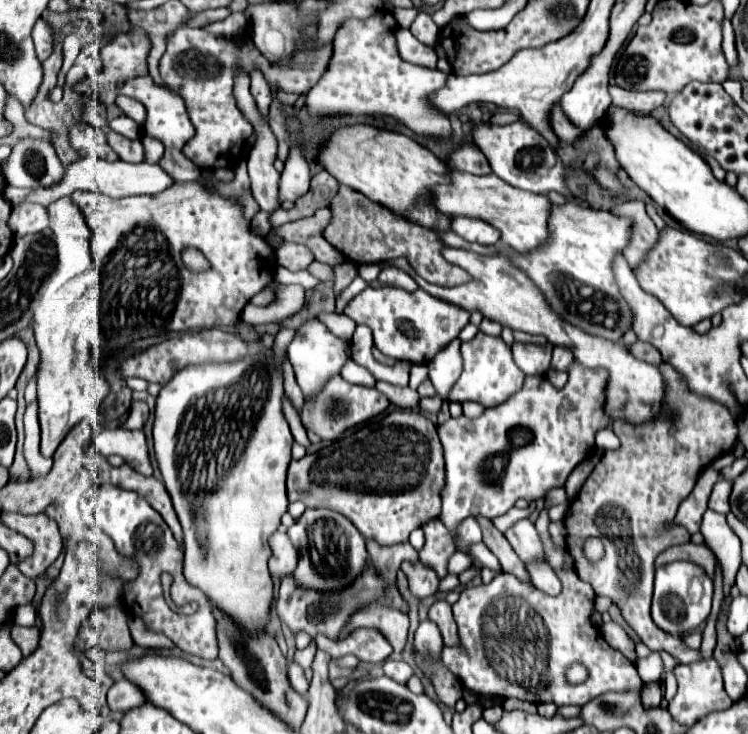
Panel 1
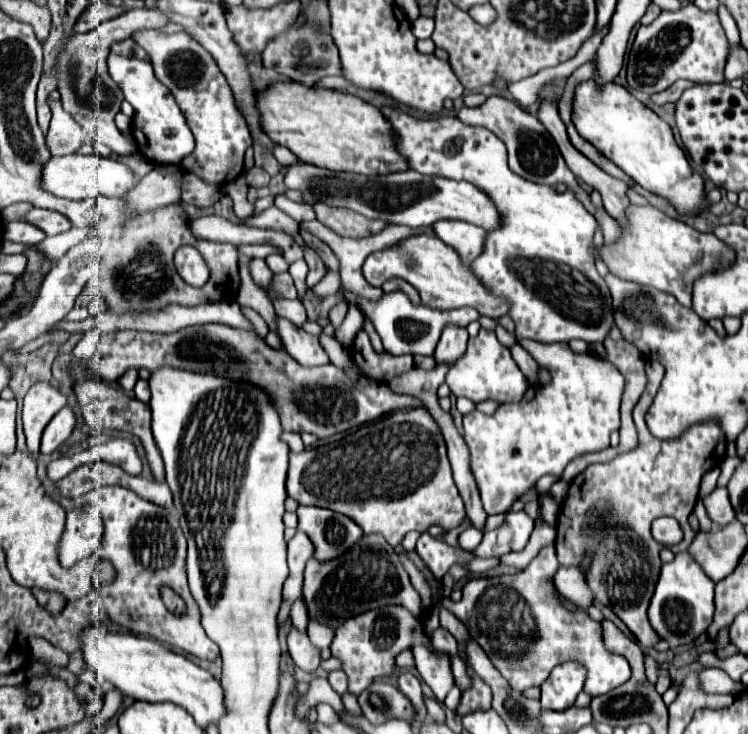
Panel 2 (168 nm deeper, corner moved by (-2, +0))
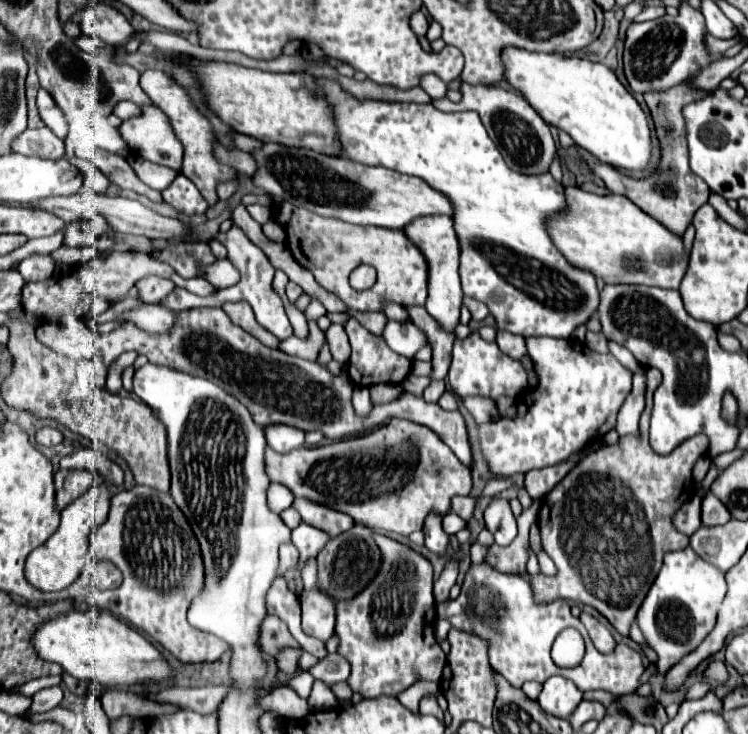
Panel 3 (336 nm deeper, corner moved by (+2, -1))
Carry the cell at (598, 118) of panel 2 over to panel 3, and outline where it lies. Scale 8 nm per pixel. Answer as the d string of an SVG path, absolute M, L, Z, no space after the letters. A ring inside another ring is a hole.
M519 48L503 52L507 82L523 92L537 114L559 130L565 130L575 144L627 174L643 172L653 154L653 140L647 116L631 92L605 66L563 54L541 54Z

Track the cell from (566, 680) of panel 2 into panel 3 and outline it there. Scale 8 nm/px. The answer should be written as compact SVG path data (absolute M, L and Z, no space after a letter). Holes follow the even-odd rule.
M551 676L547 682L543 682L543 690L537 698L541 708L557 718L569 718L577 704L581 702L583 692L563 676Z

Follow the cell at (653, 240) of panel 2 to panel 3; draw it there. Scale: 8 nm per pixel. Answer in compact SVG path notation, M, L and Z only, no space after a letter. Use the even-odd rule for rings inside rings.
M575 186L565 188L565 194L569 204L567 214L563 218L555 218L549 222L549 234L555 246L573 266L593 272L595 276L603 278L605 284L645 284L667 290L679 290L681 278L685 276L689 264L689 250L683 244L683 236L671 234L671 230L661 226L661 222L655 222L649 214L639 210L629 198L623 198L619 194L597 196Z

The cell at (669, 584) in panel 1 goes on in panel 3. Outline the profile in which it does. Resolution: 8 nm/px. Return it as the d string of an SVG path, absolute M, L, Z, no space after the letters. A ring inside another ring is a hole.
M693 548L667 552L663 568L637 612L637 624L649 646L657 652L659 674L665 674L683 656L693 652L713 630L719 606L725 598L725 578L719 570L701 560Z

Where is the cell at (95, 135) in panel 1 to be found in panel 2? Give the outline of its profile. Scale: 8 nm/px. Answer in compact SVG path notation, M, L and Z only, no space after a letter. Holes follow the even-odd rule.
M51 103L53 119L49 131L45 133L45 145L51 155L69 155L79 149L81 137L71 131L71 115L67 115L61 105Z

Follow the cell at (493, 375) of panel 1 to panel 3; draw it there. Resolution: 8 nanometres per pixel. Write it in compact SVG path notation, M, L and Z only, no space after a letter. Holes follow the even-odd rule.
M473 332L465 340L457 338L453 344L453 362L449 368L449 386L459 396L483 396L483 398L501 398L501 396L517 396L527 388L527 374L521 364L513 358L507 358L495 342L485 342L479 332Z

